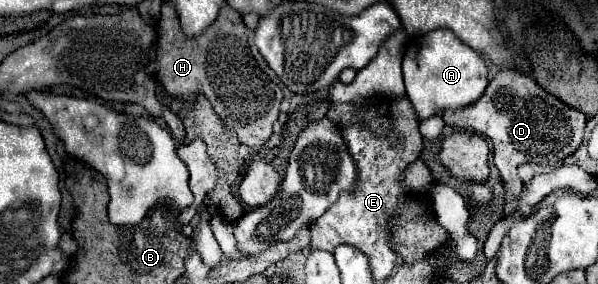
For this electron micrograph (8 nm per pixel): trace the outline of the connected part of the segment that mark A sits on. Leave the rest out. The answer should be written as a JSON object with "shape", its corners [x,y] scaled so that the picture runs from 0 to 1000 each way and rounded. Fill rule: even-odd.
{"shape":[[[727,102],[684,144],[674,201],[674,278],[681,342],[701,419],[717,419],[741,384],[768,384],[794,363],[818,292],[804,194],[784,173],[784,158],[764,137],[751,102]]]}

